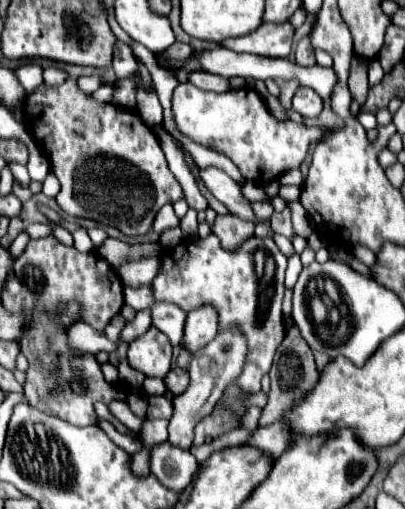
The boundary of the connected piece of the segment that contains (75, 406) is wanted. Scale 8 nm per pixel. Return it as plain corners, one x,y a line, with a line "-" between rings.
47,320
39,324
39,328
31,328
23,340
19,340
21,354
29,360
25,388
25,400
47,414
53,414
73,426
89,426
97,424
95,402
111,404
115,400
127,400
127,386
109,384
101,372
101,364
95,354
75,354
69,346
69,328
63,332
55,332

